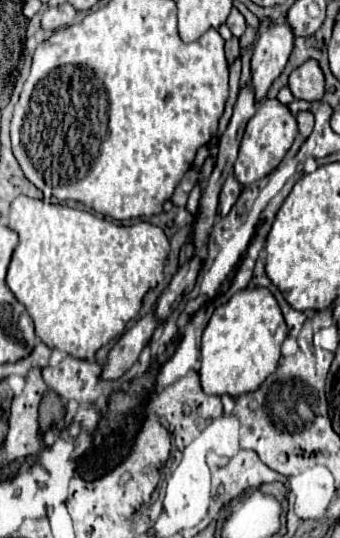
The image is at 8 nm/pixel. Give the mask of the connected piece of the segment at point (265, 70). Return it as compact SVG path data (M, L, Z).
M286 22L272 24L266 32L260 34L250 60L252 90L256 102L260 102L266 96L272 82L282 74L288 56L292 52L292 44L294 44L294 34Z

